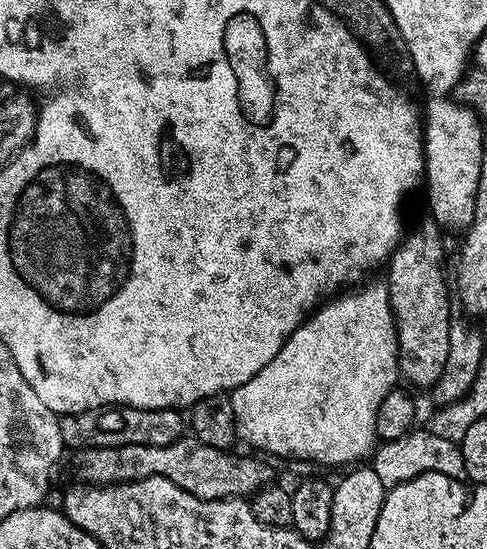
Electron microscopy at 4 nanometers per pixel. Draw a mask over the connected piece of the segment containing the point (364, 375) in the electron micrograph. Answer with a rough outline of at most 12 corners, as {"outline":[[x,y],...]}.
{"outline":[[388,284],[255,376],[259,458],[361,463],[398,384]]}

